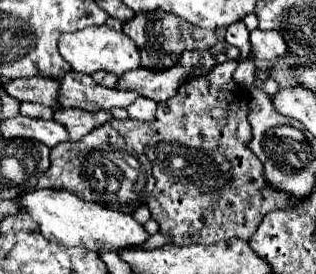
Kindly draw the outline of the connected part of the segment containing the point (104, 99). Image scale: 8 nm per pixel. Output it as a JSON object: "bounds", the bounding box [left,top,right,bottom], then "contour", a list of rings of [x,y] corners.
{"bounds":[57,71,139,111],"contour":[[[69,71],[59,79],[57,103],[63,107],[99,111],[99,109],[111,109],[111,107],[127,107],[137,97],[139,93],[107,89],[103,85],[97,85],[91,79],[91,75]]]}

